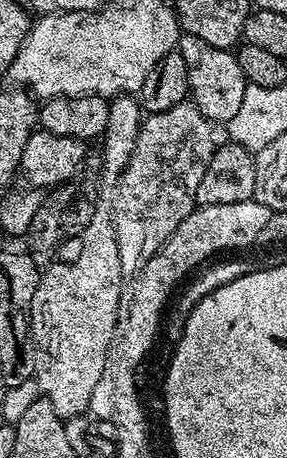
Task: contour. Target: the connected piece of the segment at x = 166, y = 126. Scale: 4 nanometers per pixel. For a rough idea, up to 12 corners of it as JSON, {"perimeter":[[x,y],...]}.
{"perimeter":[[187,100],[143,121],[113,211],[134,276],[196,208],[216,149]]}

